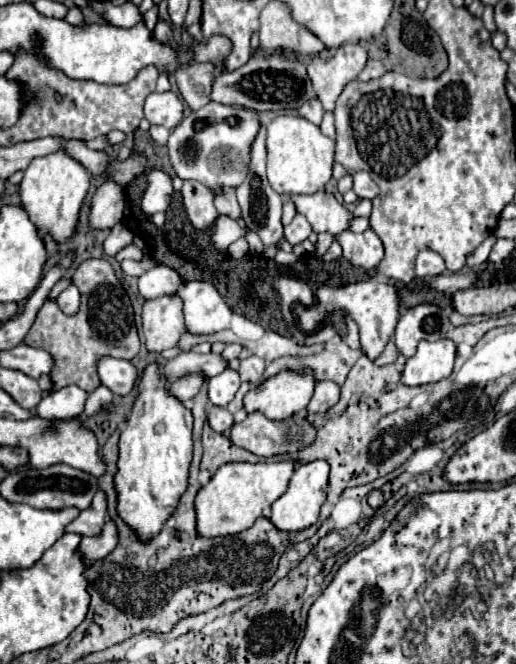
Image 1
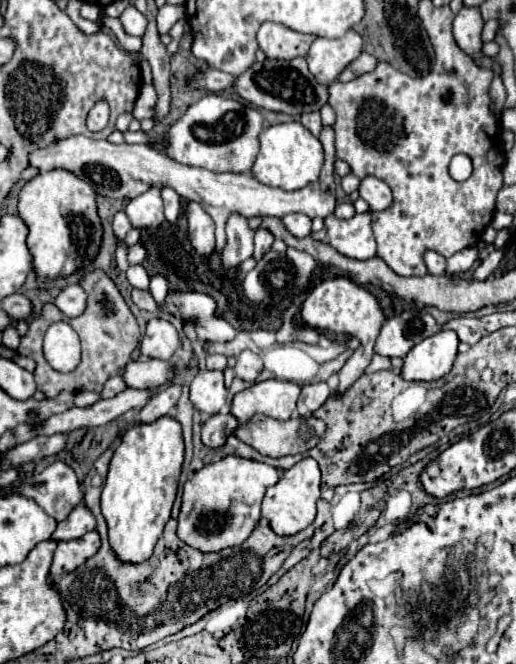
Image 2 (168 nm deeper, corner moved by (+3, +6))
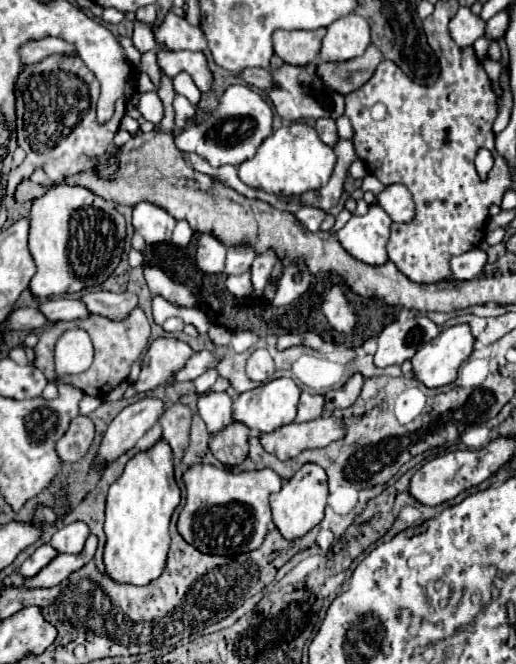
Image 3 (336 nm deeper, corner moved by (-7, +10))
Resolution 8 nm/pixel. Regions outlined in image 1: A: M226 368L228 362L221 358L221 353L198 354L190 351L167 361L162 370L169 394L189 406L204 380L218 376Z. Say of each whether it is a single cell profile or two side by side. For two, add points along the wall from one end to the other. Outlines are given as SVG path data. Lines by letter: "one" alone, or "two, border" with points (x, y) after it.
A: two, border (206, 378), (202, 374), (189, 374), (167, 385)

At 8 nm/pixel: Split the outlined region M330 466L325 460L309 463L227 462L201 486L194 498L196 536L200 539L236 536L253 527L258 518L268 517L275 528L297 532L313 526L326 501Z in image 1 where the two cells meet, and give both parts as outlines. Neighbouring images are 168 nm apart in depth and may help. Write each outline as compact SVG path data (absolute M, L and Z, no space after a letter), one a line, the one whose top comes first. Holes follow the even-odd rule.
M325 460L296 463L287 491L270 508L268 519L275 528L285 532L297 532L313 526L320 515L320 508L326 501L330 466Z
M294 460L222 464L195 495L196 536L200 539L236 536L253 527L258 518L269 517L273 502L287 491L295 465Z

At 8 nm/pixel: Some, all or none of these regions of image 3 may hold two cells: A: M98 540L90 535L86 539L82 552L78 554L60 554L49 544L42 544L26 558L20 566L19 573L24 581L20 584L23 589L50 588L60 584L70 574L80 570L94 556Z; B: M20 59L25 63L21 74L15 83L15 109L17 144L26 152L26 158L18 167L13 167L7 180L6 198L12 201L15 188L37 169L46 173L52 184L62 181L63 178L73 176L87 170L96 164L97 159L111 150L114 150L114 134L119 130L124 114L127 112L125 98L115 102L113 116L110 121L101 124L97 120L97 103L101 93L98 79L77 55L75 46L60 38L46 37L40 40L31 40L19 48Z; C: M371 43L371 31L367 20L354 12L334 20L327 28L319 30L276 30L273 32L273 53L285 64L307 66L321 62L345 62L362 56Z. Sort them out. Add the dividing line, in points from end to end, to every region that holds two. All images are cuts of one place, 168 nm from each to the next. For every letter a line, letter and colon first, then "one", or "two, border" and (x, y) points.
A: two, border (58, 552), (36, 573), (24, 578)
B: two, border (77, 55), (69, 56), (53, 53), (40, 61), (25, 65)
C: two, border (327, 28), (318, 51), (319, 60)

